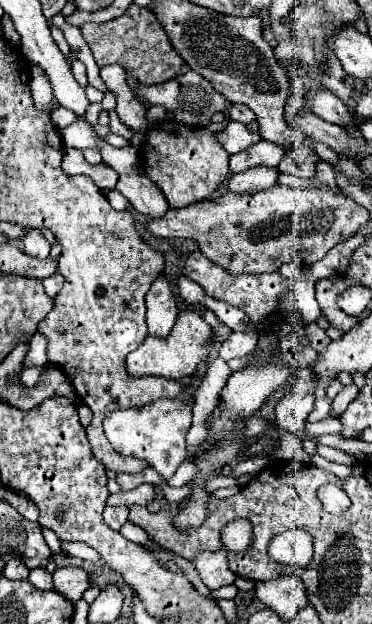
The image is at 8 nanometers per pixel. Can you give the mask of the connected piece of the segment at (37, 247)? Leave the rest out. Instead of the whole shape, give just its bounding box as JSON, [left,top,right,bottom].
[22,229,50,259]

